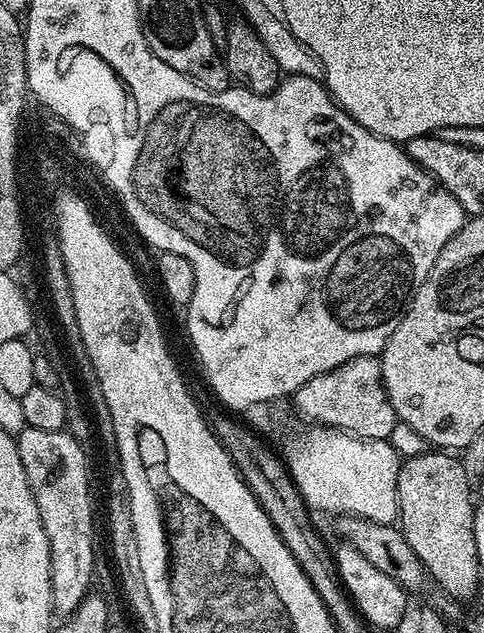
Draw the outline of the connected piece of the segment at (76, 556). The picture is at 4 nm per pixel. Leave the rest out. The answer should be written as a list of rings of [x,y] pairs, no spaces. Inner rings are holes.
[[[25,427],[17,432],[20,461],[24,461],[24,473],[28,473],[28,485],[36,497],[36,509],[40,509],[40,521],[48,533],[48,545],[52,565],[52,602],[55,612],[65,617],[74,612],[91,590],[90,578],[94,575],[94,499],[90,496],[90,463],[81,442],[69,430],[32,429]]]

